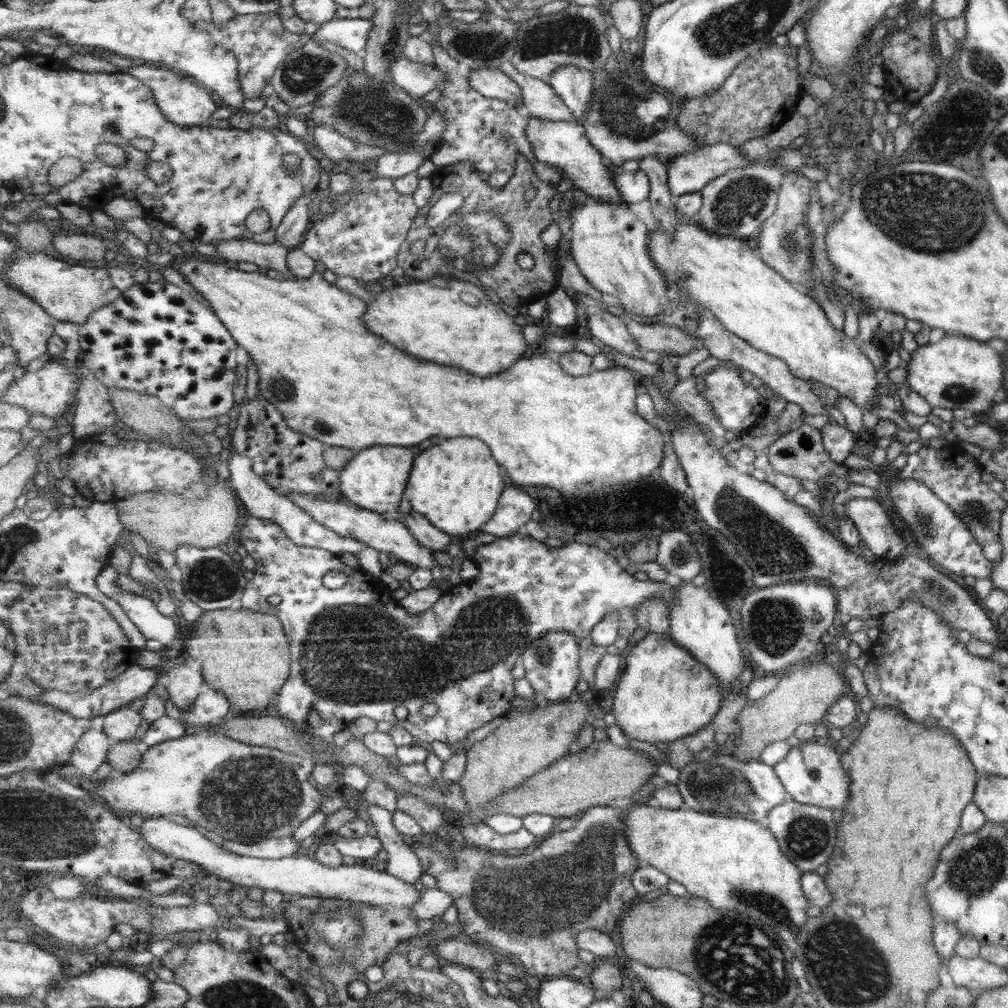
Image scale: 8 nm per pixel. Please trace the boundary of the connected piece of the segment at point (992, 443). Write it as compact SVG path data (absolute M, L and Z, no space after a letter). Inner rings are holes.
M951 420L949 429L956 435L959 445L972 443L988 450L989 448L999 448L999 442L1001 442L1002 433L987 422L977 422L971 427L966 427L959 421Z

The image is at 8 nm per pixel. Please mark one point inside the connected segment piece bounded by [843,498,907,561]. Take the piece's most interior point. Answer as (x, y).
(875, 529)

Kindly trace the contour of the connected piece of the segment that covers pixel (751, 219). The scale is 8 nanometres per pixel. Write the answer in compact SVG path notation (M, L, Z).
M764 162L749 164L745 168L727 170L725 174L709 180L704 184L702 207L696 221L715 234L721 236L739 236L752 239L758 232L761 223L773 214L777 204L777 189L781 185L781 177L789 170L767 166Z

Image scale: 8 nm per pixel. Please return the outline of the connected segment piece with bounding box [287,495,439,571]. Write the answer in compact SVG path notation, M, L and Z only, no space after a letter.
M288 495L287 498L301 506L308 514L311 514L312 518L341 536L355 538L364 544L369 544L372 548L393 555L401 562L408 562L415 568L425 568L431 571L439 568L439 562L435 560L435 551L418 541L414 533L397 517L383 516L351 503L347 506L341 502L333 502L327 497Z

